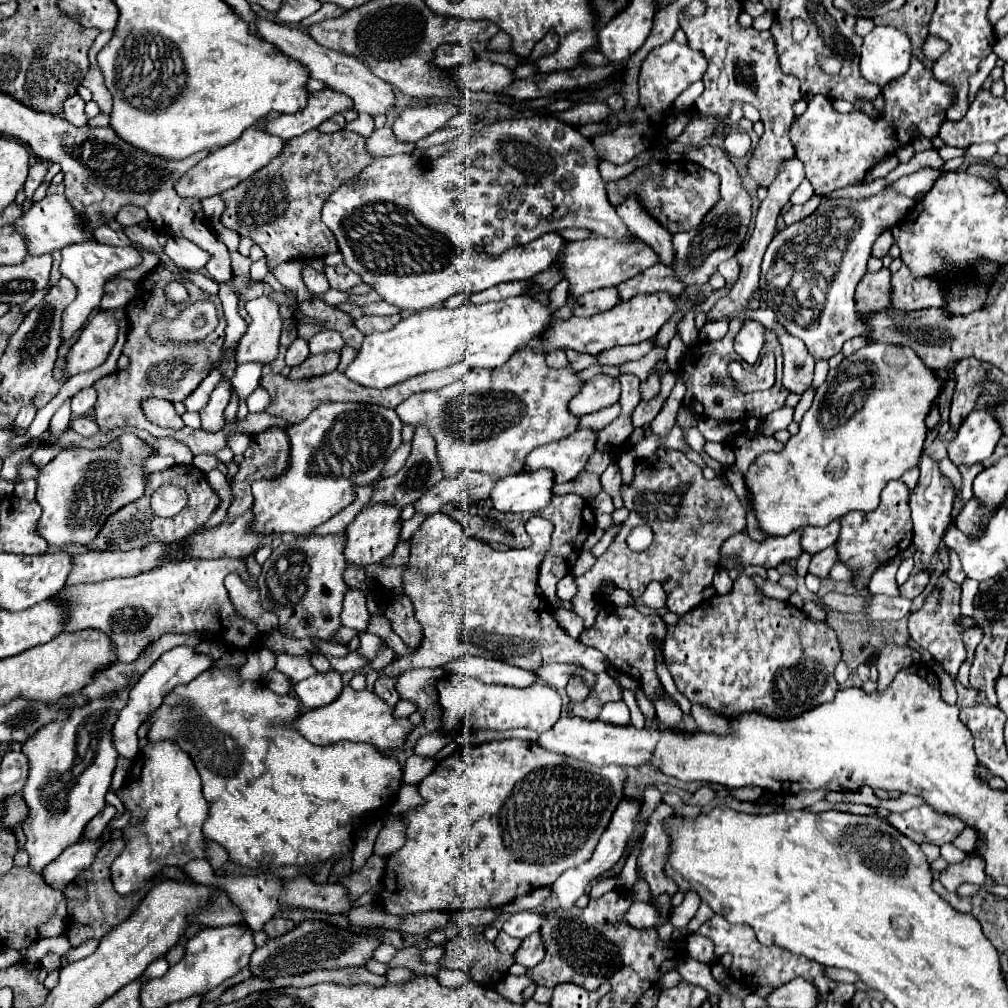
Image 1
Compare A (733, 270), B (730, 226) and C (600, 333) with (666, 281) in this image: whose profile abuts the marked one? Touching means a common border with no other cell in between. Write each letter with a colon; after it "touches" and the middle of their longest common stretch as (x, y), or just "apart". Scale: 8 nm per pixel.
A: apart
B: touches (678, 277)
C: touches (654, 293)

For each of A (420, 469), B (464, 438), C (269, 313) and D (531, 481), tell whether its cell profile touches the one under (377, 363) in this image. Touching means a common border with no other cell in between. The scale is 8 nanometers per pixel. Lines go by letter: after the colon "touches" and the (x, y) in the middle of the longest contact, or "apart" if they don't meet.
A: apart
B: touches (501, 364)
C: apart
D: apart

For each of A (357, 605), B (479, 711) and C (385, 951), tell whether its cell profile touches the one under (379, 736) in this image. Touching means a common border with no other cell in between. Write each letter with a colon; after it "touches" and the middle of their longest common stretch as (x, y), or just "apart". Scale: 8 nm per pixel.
A: apart
B: apart
C: apart

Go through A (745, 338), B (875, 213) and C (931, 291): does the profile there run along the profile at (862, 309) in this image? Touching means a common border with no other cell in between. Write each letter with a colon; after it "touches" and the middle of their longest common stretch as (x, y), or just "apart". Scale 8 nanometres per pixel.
A: apart
B: touches (854, 300)
C: touches (889, 290)

